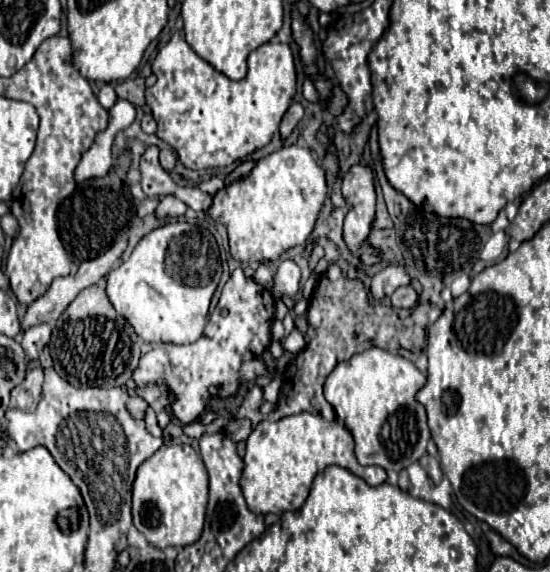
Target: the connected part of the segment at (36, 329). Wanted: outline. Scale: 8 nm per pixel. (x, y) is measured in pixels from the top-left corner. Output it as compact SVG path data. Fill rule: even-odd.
M49 324L33 326L33 328L29 328L29 330L23 334L21 346L23 346L23 350L25 350L25 360L27 360L27 364L39 358L39 352L47 346L49 338L51 338L51 326L49 326Z

